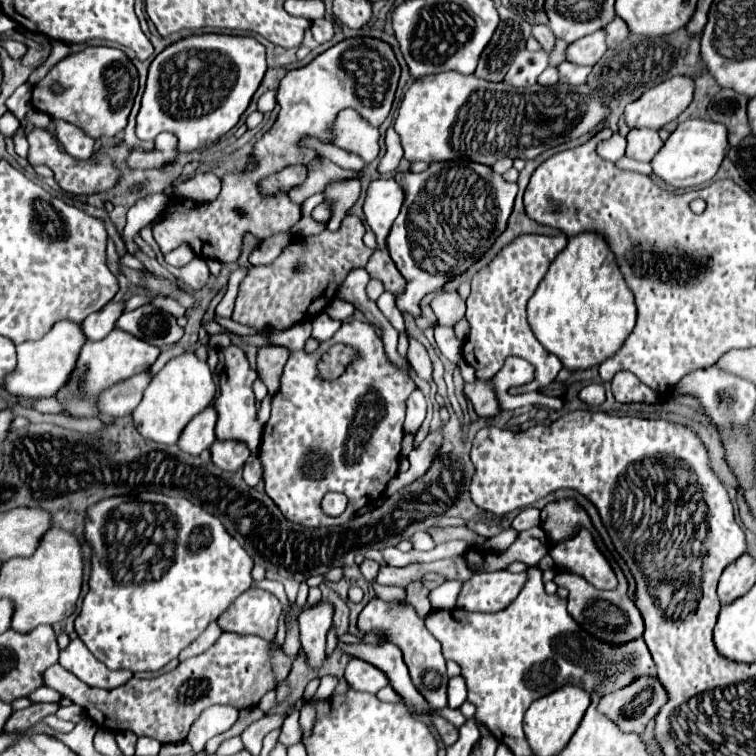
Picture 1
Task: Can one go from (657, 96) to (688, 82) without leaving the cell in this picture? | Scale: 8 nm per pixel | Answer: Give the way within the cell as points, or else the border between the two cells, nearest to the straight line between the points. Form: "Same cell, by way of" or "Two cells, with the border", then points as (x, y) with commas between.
Same cell, by way of (672, 86)

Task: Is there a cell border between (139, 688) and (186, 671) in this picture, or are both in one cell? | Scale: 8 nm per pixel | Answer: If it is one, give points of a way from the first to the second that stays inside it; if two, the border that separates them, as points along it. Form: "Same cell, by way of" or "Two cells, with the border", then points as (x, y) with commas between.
Same cell, by way of (164, 682)

